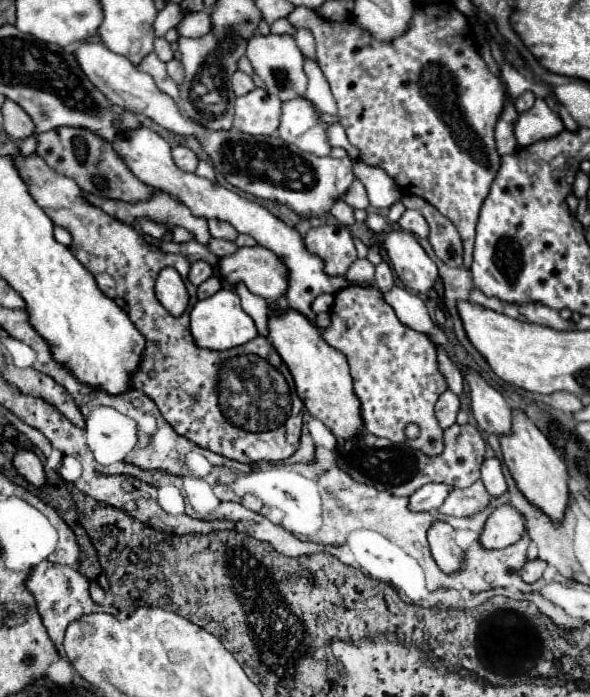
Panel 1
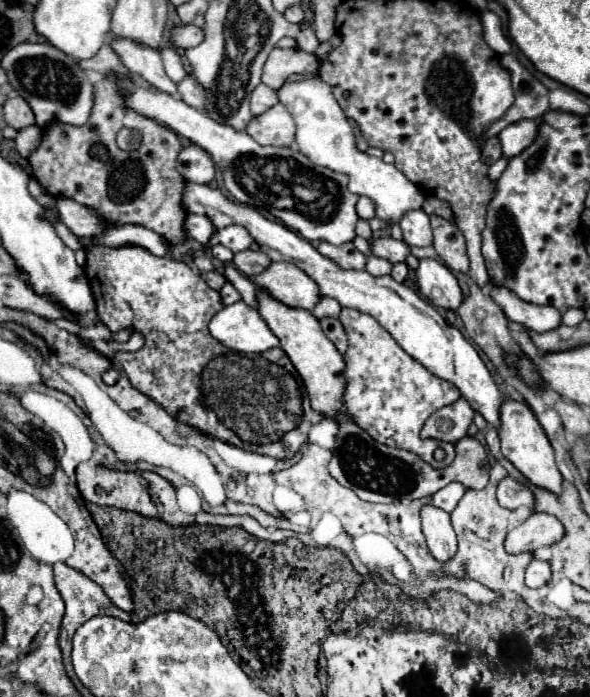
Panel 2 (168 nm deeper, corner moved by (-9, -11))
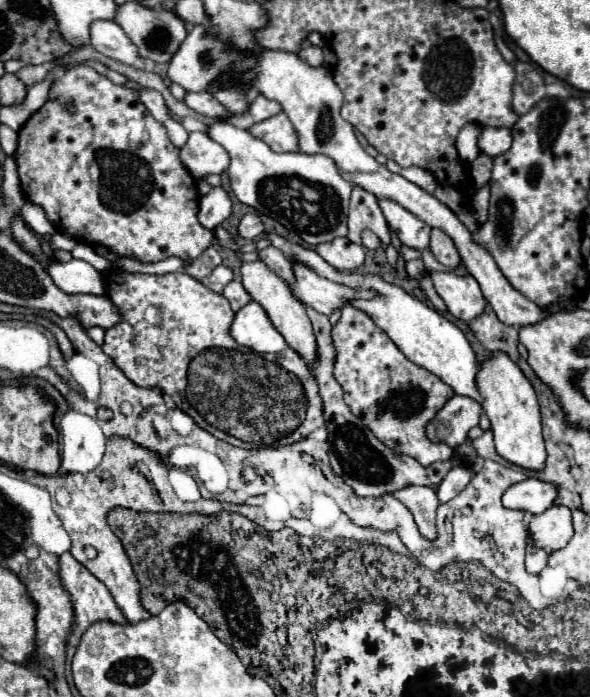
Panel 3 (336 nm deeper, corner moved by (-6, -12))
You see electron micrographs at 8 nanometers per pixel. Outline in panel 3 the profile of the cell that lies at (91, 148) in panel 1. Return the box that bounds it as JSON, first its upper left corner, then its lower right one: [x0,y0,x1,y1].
[16,66,214,264]

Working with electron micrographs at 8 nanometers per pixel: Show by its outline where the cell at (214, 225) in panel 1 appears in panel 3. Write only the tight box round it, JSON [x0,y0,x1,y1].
[238,214,264,238]

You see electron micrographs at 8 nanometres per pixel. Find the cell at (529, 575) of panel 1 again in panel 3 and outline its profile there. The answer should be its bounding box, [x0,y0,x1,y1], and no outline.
[526,540,548,574]

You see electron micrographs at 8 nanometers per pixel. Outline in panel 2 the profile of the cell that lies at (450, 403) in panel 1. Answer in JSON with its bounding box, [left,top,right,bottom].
[421,397,473,443]

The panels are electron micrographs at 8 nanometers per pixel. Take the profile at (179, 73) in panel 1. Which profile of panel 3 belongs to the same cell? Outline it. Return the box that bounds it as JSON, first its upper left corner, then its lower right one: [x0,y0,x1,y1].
[186,92,232,120]

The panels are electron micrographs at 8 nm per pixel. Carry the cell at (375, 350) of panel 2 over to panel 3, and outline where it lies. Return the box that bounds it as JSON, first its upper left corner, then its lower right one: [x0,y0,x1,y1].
[332,304,454,466]

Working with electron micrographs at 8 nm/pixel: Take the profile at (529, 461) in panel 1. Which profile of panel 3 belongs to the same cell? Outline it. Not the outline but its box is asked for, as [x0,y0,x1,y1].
[476,352,546,470]

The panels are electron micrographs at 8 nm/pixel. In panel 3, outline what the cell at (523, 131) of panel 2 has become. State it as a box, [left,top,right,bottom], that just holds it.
[478,126,512,158]

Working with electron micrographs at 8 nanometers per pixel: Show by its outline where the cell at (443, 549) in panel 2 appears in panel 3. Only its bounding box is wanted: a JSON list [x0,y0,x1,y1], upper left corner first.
[392,484,440,540]

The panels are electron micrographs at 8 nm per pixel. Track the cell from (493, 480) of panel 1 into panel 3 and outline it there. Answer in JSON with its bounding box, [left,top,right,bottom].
[502,478,558,514]

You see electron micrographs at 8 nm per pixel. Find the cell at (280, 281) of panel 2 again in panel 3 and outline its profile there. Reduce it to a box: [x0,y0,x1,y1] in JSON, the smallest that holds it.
[292,262,378,316]

